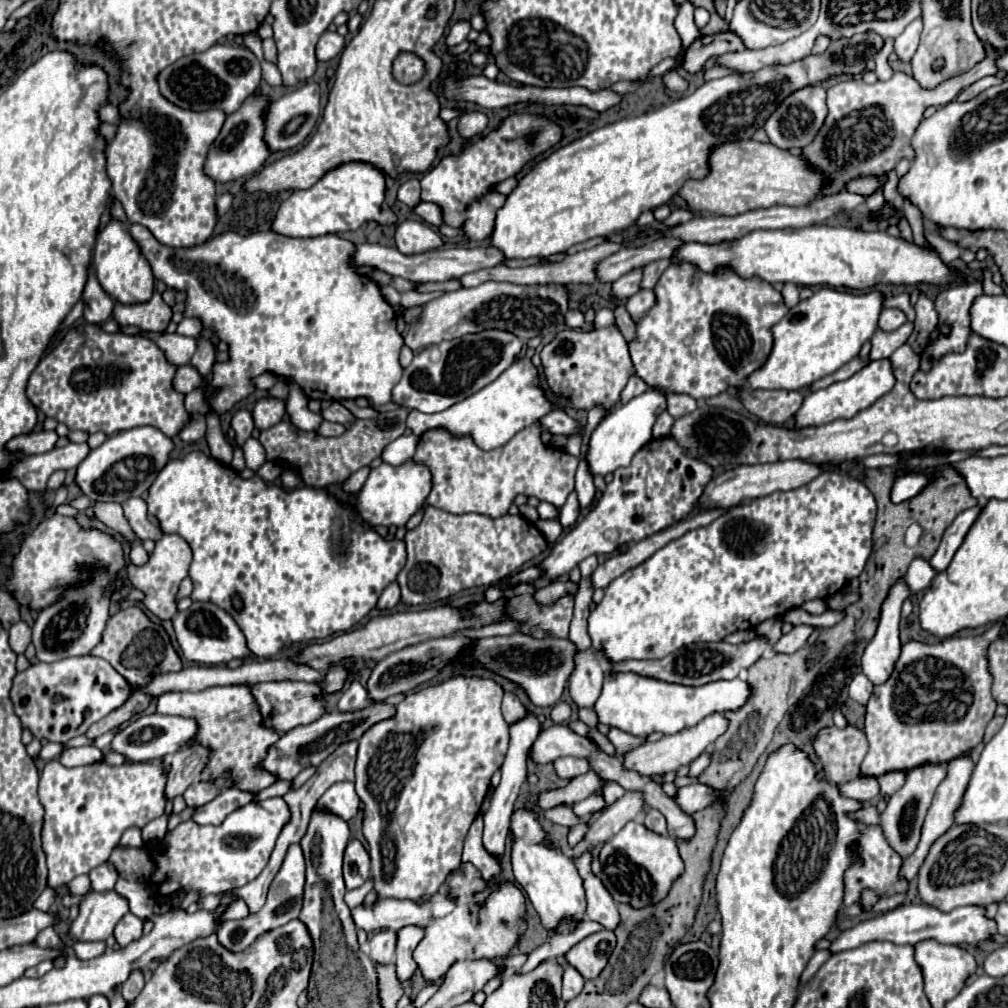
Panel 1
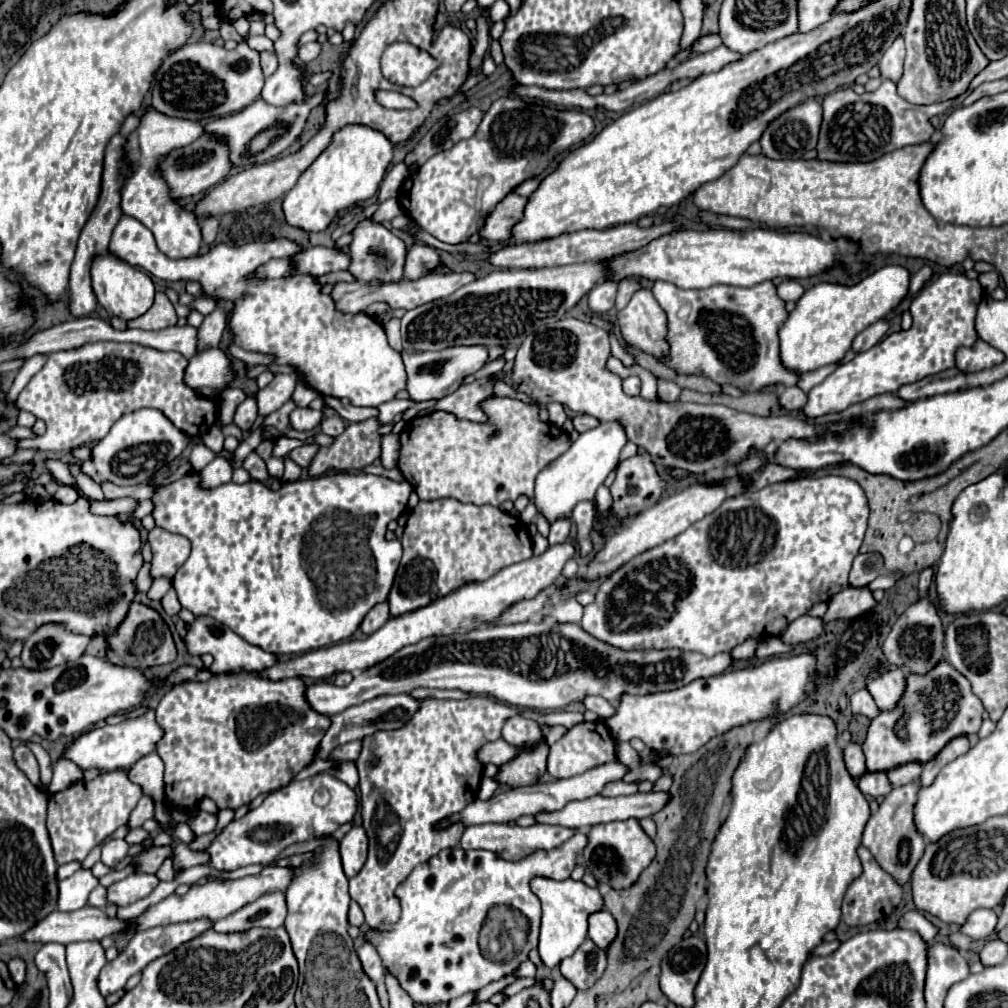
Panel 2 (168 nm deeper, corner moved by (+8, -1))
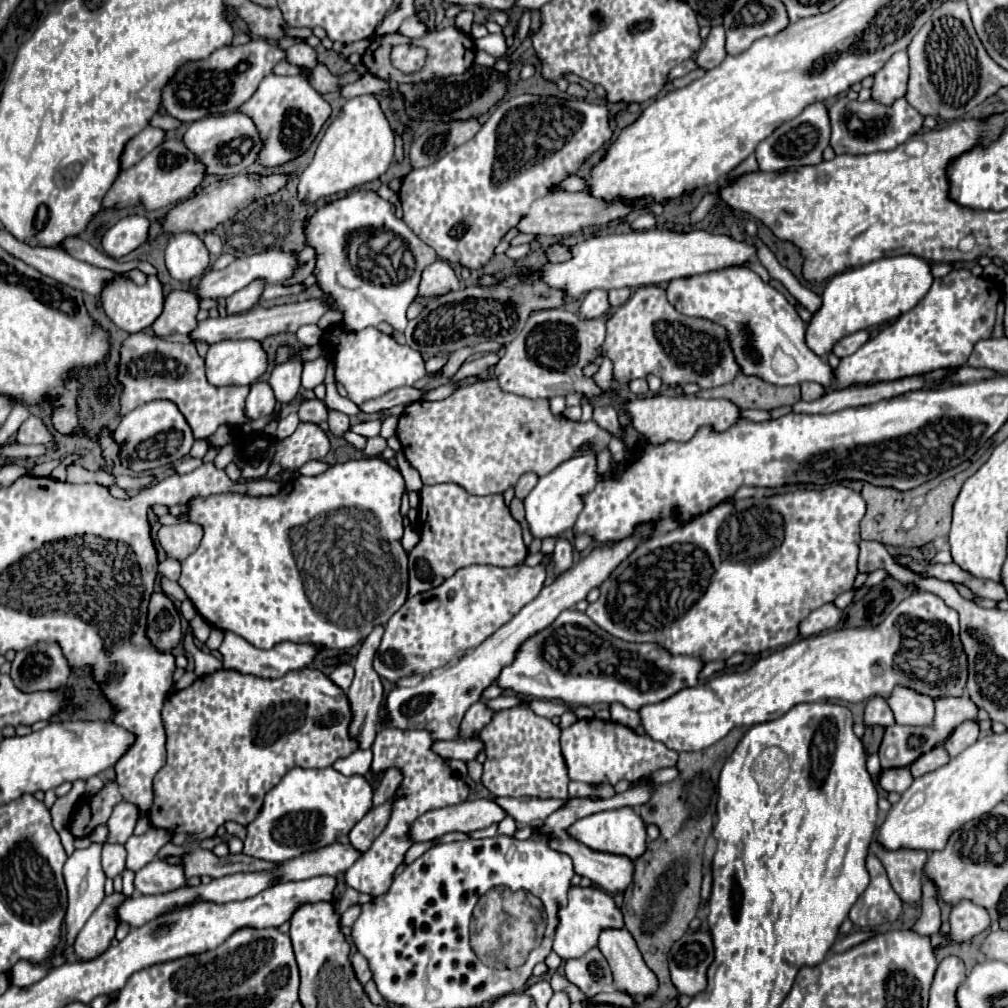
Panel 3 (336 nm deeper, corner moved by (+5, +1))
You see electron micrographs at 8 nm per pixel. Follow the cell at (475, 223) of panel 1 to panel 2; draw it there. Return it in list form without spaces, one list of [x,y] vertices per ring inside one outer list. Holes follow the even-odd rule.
[[[508,193],[484,219],[482,229],[480,229],[480,239],[484,241],[506,241],[508,239],[508,231],[512,229],[512,223],[516,223],[516,219],[520,219],[524,211],[524,197],[516,195],[516,193]]]

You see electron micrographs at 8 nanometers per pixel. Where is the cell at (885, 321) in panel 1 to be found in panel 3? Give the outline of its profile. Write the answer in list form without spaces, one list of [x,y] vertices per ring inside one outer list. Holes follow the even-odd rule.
[[[867,331],[851,333],[851,335],[843,337],[843,339],[839,339],[839,341],[833,345],[831,353],[835,353],[839,359],[841,359],[841,357],[847,357],[847,355],[855,353],[863,343],[867,343],[867,339],[869,339],[869,333],[867,333]]]

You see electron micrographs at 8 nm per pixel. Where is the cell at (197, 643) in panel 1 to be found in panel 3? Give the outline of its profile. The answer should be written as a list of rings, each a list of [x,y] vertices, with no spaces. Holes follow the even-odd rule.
[[[227,631],[225,639],[219,647],[219,651],[223,653],[223,667],[225,669],[235,669],[239,673],[247,673],[247,675],[255,675],[255,677],[263,677],[263,679],[277,679],[287,675],[289,671],[299,671],[305,669],[307,665],[313,663],[315,655],[321,651],[323,647],[319,645],[311,645],[311,643],[279,643],[273,649],[265,651],[265,649],[257,649],[253,647],[247,639]]]

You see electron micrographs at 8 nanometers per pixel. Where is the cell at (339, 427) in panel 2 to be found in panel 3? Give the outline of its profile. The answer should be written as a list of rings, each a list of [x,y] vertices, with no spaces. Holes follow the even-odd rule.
[[[331,411],[329,413],[329,431],[335,435],[335,437],[343,437],[343,433],[349,431],[349,417],[345,413],[339,413],[339,411]]]

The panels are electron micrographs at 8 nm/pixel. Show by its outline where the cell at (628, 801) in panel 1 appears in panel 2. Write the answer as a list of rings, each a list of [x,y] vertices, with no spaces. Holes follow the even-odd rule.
[[[576,831],[560,847],[550,849],[550,851],[536,851],[516,863],[496,859],[496,855],[492,855],[490,851],[464,851],[460,847],[452,851],[440,851],[440,855],[432,857],[424,867],[416,867],[416,871],[412,871],[412,875],[408,877],[408,883],[402,883],[396,889],[396,895],[400,895],[400,905],[402,905],[400,923],[390,933],[370,931],[366,939],[376,945],[384,961],[384,967],[390,969],[400,979],[402,987],[408,991],[412,1001],[434,1005],[440,1001],[450,1001],[454,997],[460,997],[462,993],[468,993],[468,991],[478,991],[490,981],[496,981],[512,973],[522,961],[526,961],[528,951],[536,949],[538,929],[540,929],[540,901],[530,891],[530,879],[536,875],[544,875],[558,881],[568,879],[586,845],[588,845],[588,835],[582,831]],[[498,905],[512,907],[528,919],[528,943],[524,945],[520,955],[516,955],[516,959],[510,959],[508,963],[492,963],[484,959],[478,945],[480,927],[484,927],[484,919],[488,917],[488,911]]]

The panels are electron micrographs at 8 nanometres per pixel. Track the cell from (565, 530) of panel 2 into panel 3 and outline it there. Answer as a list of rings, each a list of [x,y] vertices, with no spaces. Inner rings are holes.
[[[557,539],[553,561],[555,561],[555,575],[565,573],[573,565],[573,547],[571,547],[569,541]]]

